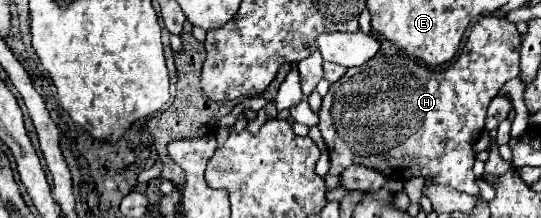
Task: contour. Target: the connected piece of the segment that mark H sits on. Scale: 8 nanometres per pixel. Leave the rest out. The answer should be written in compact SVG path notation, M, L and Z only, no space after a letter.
M481 16L469 32L461 56L447 68L431 68L405 54L377 54L363 66L349 68L341 80L331 84L319 110L319 130L331 156L331 170L325 178L327 188L341 186L339 176L347 166L363 164L381 172L385 178L405 182L415 176L425 176L431 182L449 184L465 194L481 194L477 176L473 174L473 144L483 132L489 102L501 92L507 80L521 72L517 48L521 48L521 36L513 22L505 16Z

